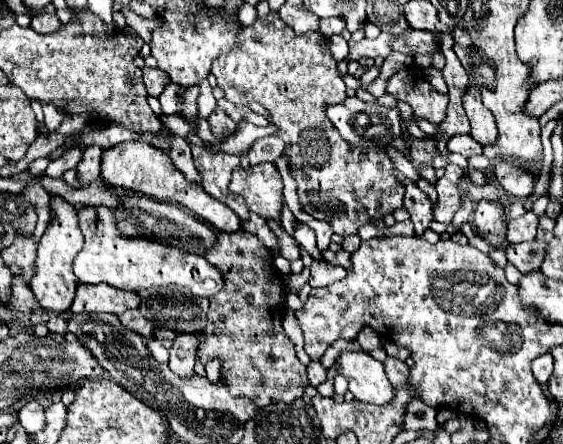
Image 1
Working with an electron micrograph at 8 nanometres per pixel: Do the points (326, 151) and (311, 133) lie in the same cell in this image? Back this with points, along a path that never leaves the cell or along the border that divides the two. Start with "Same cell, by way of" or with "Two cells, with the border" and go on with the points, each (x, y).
Same cell, by way of (322, 139)

